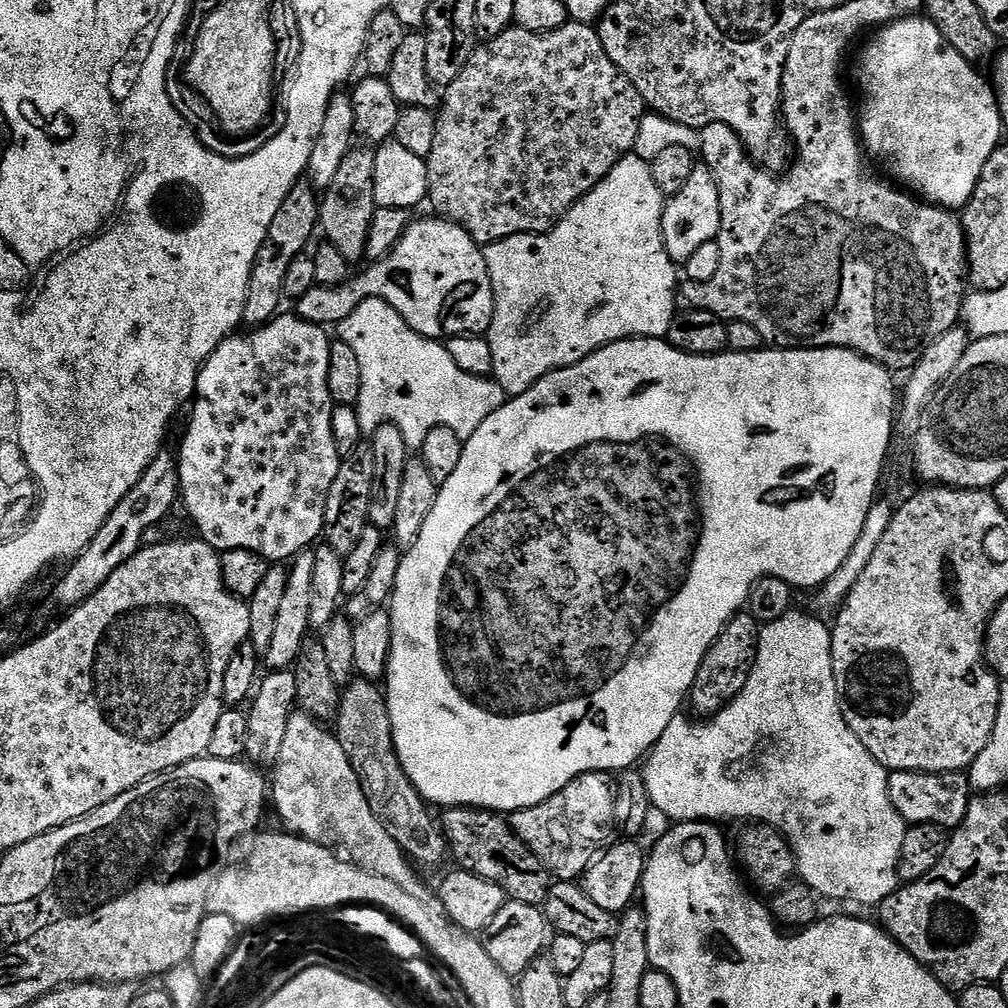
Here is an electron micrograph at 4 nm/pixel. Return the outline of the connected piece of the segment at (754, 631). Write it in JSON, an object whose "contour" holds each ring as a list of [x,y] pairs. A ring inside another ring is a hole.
{"contour":[[[737,614],[722,630],[722,634],[718,634],[714,646],[710,646],[710,650],[702,660],[689,692],[688,702],[690,708],[692,704],[697,717],[708,719],[709,716],[716,716],[742,692],[757,660],[760,630],[761,625],[757,624],[753,616]]]}

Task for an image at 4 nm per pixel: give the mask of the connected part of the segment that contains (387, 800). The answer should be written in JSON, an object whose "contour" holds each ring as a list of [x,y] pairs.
{"contour":[[[367,677],[353,679],[342,691],[339,714],[334,721],[334,733],[358,777],[362,792],[382,822],[387,832],[413,862],[424,866],[436,866],[447,857],[447,837],[432,818],[432,811],[420,792],[410,782],[401,768],[393,744],[393,728],[390,722],[387,695]]]}

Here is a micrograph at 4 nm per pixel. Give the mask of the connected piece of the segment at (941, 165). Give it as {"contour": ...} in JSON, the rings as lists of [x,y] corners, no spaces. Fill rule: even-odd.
{"contour":[[[923,15],[903,16],[901,20],[894,21],[893,24],[886,24],[875,33],[876,36],[864,48],[864,53],[860,56],[860,96],[864,101],[858,104],[858,136],[864,139],[863,151],[873,156],[882,167],[888,168],[888,172],[897,180],[897,185],[903,186],[909,193],[915,194],[919,199],[934,204],[938,208],[949,210],[963,209],[970,202],[971,195],[974,194],[975,184],[979,180],[983,164],[990,158],[994,149],[993,142],[999,141],[1006,128],[1006,121],[1000,117],[1000,103],[996,101],[996,93],[993,85],[988,84],[975,72],[973,61],[962,58],[959,48],[950,46],[946,38],[942,38],[942,30],[934,26],[934,22]]]}

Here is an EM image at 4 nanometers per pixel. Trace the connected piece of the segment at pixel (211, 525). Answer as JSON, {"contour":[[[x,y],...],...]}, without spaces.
{"contour":[[[295,314],[277,315],[275,320],[249,331],[249,336],[233,334],[216,347],[210,358],[200,367],[196,379],[195,400],[191,405],[192,417],[188,420],[188,433],[180,444],[178,463],[180,466],[180,494],[182,504],[188,507],[192,520],[196,523],[199,539],[204,540],[217,552],[230,550],[250,550],[269,562],[288,562],[311,549],[312,543],[321,539],[326,514],[326,498],[330,494],[330,486],[334,486],[334,478],[340,473],[342,457],[336,449],[336,434],[333,428],[332,388],[328,385],[328,375],[332,372],[332,344],[323,327],[300,319]]]}

